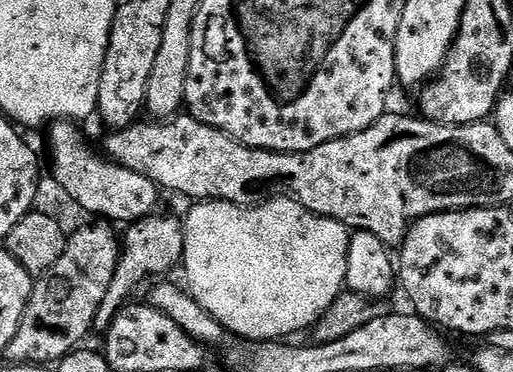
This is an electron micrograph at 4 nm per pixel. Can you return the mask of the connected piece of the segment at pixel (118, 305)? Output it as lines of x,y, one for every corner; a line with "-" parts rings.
154,214
142,220
135,220
124,229
121,261
117,263
117,273
111,282
111,290
107,290
107,298
103,298
103,306
99,306
99,314
93,323
98,333
109,331
113,319
126,307
130,299
128,296
136,290
137,284
143,283
148,276
164,277
161,276
164,272
169,272
176,264
178,267
182,263
185,255
185,225
178,217
176,220
173,216
161,215

